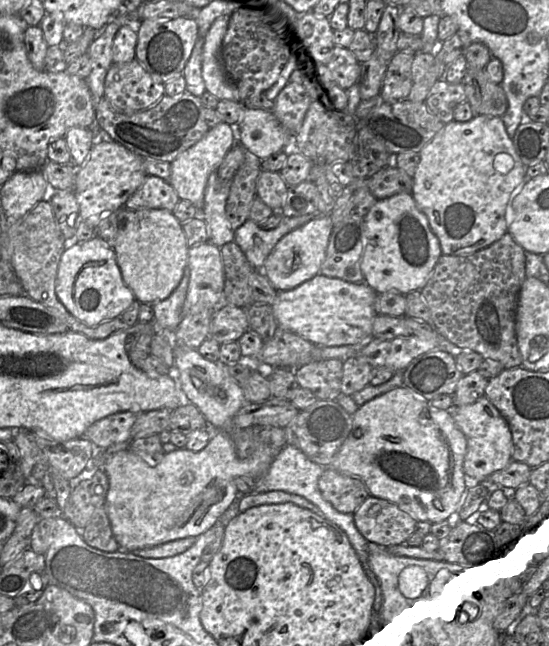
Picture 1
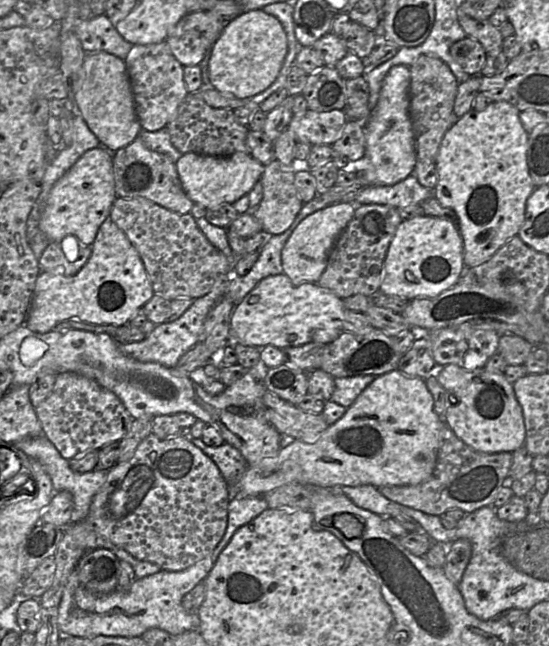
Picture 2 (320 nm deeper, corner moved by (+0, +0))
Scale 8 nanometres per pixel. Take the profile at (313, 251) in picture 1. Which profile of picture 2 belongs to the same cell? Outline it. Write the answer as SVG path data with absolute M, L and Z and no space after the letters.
M340 201L306 216L293 230L281 251L283 273L295 284L317 283L336 239L352 219L356 205Z

